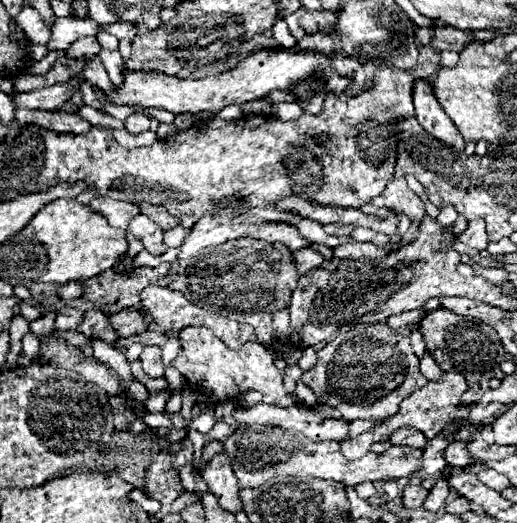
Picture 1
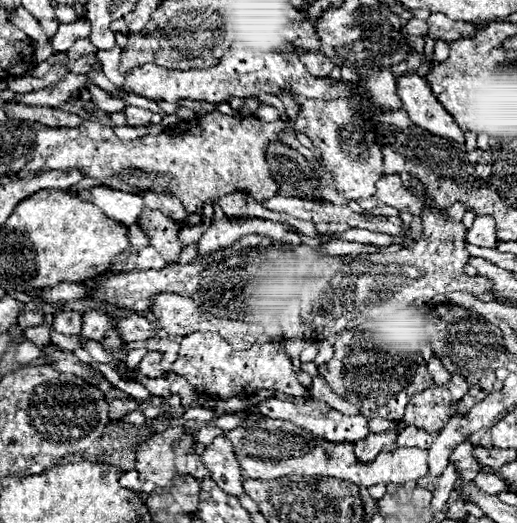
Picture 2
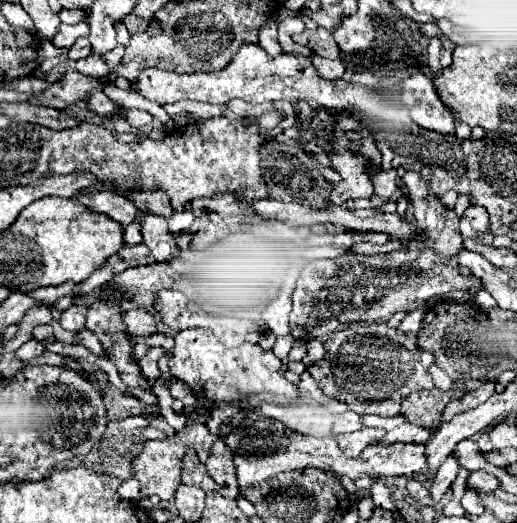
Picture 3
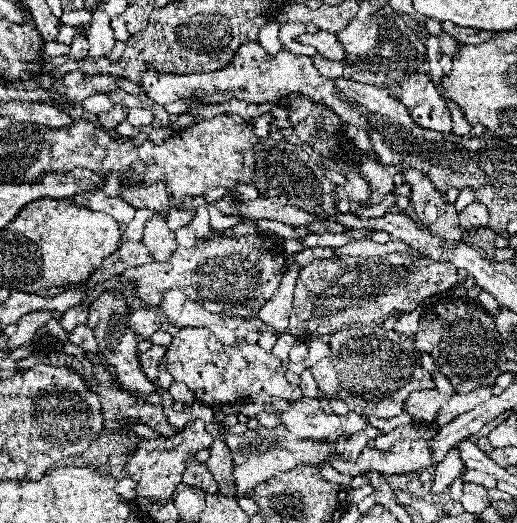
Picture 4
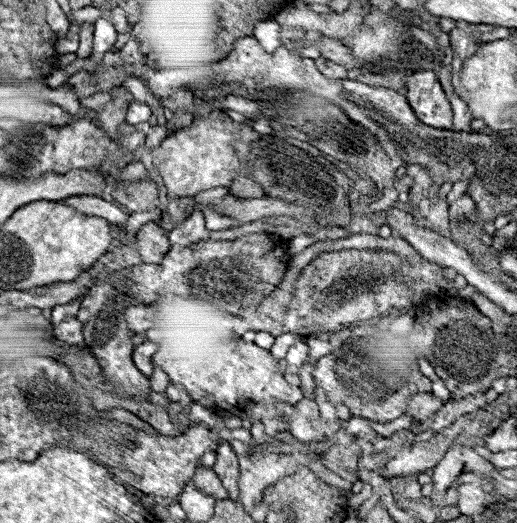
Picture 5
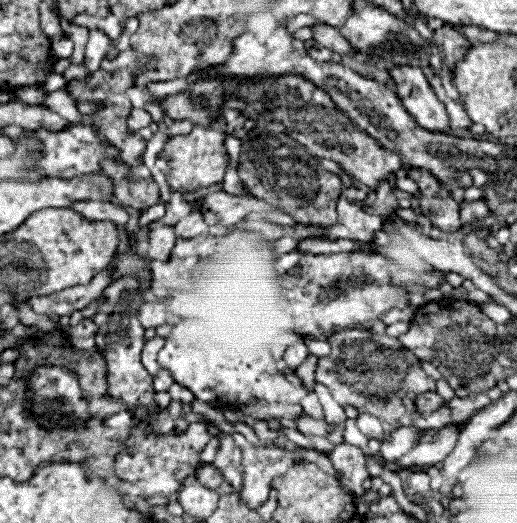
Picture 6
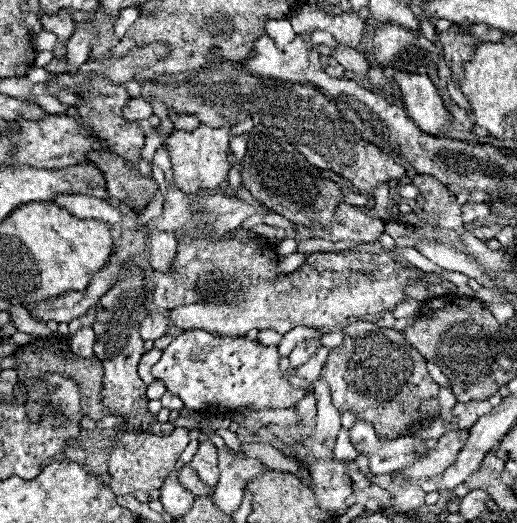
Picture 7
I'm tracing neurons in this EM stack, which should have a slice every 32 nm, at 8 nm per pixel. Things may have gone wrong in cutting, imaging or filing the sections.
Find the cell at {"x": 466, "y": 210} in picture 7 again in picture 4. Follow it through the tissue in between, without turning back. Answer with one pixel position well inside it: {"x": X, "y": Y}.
{"x": 475, "y": 216}

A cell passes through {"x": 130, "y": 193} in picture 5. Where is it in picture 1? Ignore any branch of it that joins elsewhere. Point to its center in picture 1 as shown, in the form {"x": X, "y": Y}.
{"x": 160, "y": 215}

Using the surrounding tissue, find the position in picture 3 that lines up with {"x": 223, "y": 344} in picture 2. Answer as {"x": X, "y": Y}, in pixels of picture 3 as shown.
{"x": 216, "y": 342}

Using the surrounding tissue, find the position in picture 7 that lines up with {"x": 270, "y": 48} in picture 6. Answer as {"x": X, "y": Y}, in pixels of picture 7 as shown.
{"x": 288, "y": 58}

